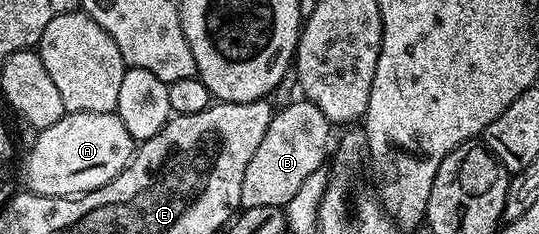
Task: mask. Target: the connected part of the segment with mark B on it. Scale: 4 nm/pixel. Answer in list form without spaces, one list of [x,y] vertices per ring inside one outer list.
[[[302,97],[299,100],[299,103],[288,104],[283,111],[275,110],[268,133],[264,133],[264,141],[260,141],[256,153],[252,153],[252,161],[248,161],[248,169],[244,169],[244,185],[240,185],[243,208],[285,208],[300,184],[310,174],[323,170],[328,159],[326,142],[330,139],[332,124],[309,99]]]

